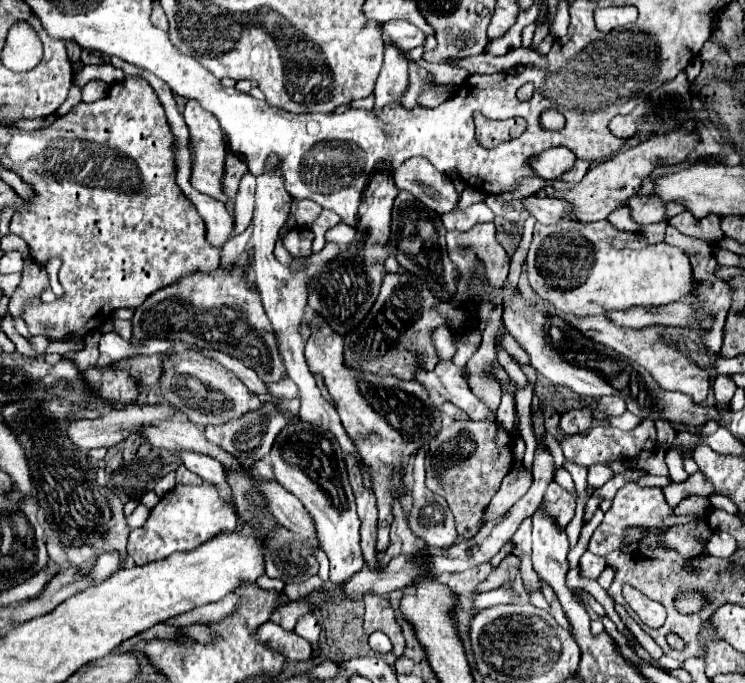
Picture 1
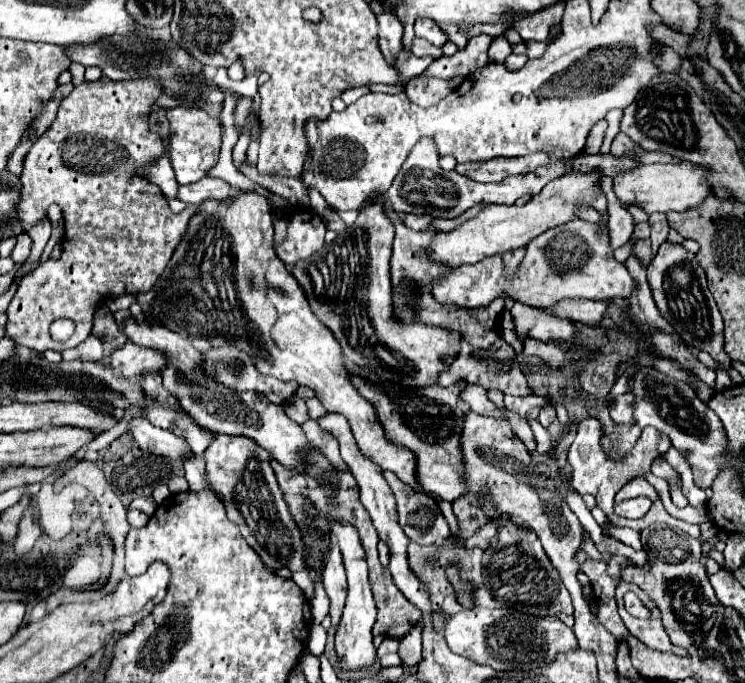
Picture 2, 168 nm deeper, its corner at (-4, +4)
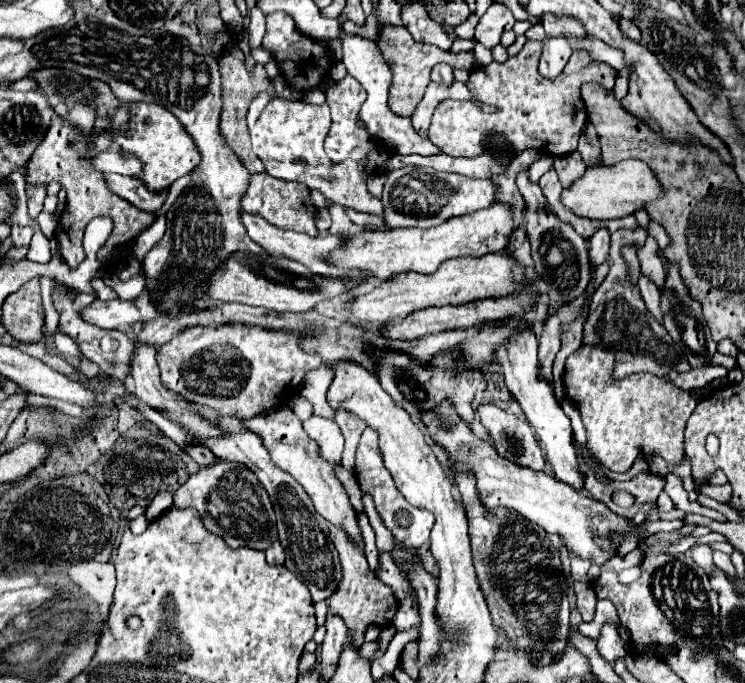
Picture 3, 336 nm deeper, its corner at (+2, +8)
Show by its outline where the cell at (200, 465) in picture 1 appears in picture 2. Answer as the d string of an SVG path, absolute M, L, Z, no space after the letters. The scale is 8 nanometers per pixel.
M132 418L130 420L130 434L138 442L138 446L146 452L166 456L172 460L190 460L194 452L190 450L188 442L170 430L162 430L152 426L146 418Z

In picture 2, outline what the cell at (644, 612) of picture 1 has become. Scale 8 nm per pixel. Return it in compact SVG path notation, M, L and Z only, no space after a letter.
M626 592L626 594L624 594L624 606L626 606L626 610L628 610L632 616L636 616L636 618L640 618L640 620L650 620L650 618L652 618L652 612L644 606L644 602L642 602L634 592Z

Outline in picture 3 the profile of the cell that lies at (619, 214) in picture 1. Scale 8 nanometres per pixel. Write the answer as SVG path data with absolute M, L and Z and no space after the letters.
M577 150L563 156L555 157L555 160L553 168L558 174L563 188L570 186L570 184L582 176L587 169Z

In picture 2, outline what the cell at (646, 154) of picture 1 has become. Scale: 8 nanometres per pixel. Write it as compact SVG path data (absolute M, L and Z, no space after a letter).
M572 170L548 182L542 188L540 196L530 198L520 208L518 206L488 206L476 218L464 222L456 230L436 236L436 240L430 246L430 260L456 268L460 264L476 264L488 256L522 248L532 238L546 232L548 228L574 220L582 202L586 206L592 206L592 200L596 200L596 188L600 188L600 178L602 174L596 170L590 170L590 172Z

